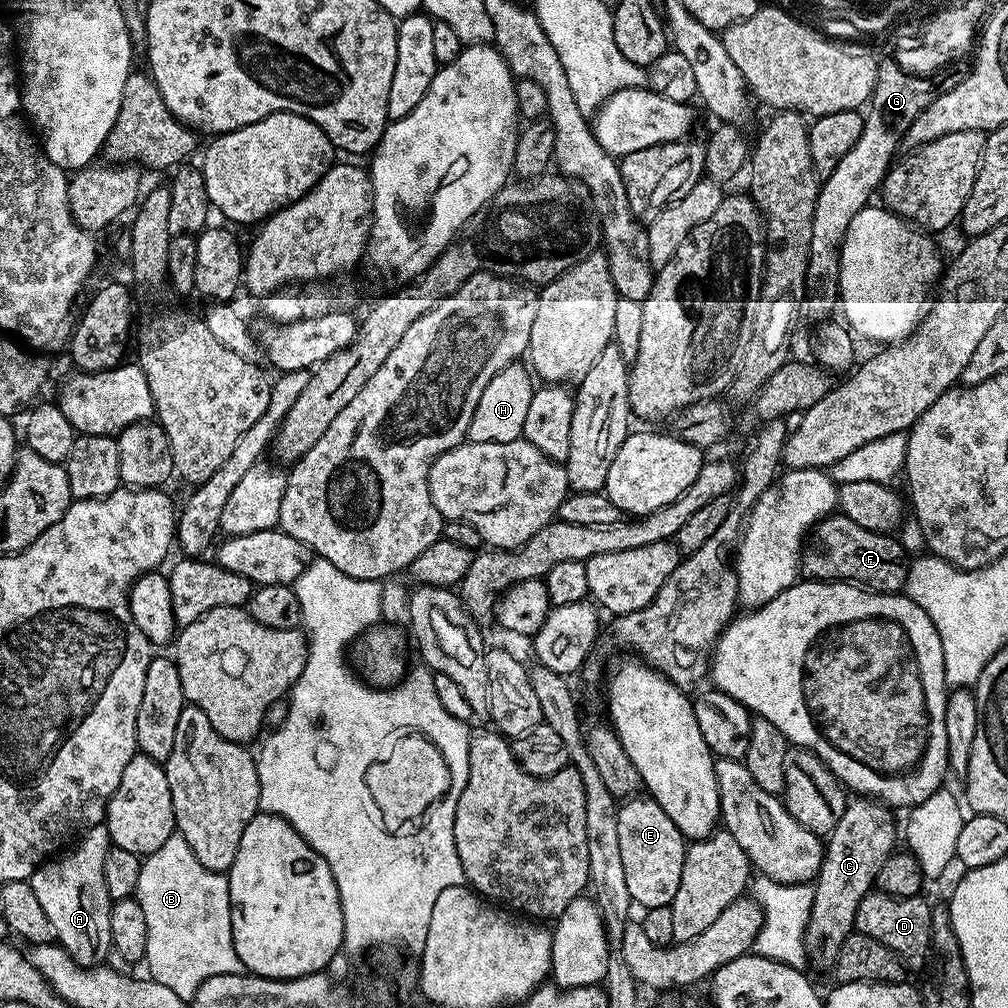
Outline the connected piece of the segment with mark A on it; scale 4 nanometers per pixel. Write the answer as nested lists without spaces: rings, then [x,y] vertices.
[[[107,823],[94,824],[67,849],[69,852],[65,856],[57,855],[55,858],[45,860],[30,878],[34,894],[42,910],[46,910],[46,918],[52,927],[55,943],[71,956],[75,964],[81,964],[83,968],[103,965],[107,952],[112,948],[110,910],[114,902],[106,890],[106,877],[102,874],[102,862],[106,862],[106,854],[113,847]]]

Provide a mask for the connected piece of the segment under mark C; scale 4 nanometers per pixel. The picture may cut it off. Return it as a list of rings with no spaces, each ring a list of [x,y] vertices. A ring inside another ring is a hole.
[[[875,798],[852,799],[847,801],[842,818],[838,818],[838,826],[826,837],[824,861],[814,881],[814,902],[804,931],[804,949],[811,967],[835,969],[838,950],[856,927],[862,898],[873,891],[882,862],[897,847],[898,824],[896,828],[893,809]]]

